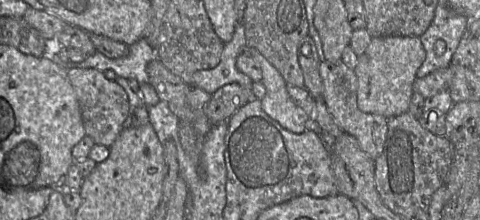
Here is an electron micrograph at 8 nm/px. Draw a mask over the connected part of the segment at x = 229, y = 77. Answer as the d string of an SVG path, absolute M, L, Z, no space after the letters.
M241 21L237 23L232 39L225 43L220 63L213 69L196 71L193 74L195 86L211 95L232 83L252 90L253 81L236 67L237 57L245 52L247 47L244 24Z

